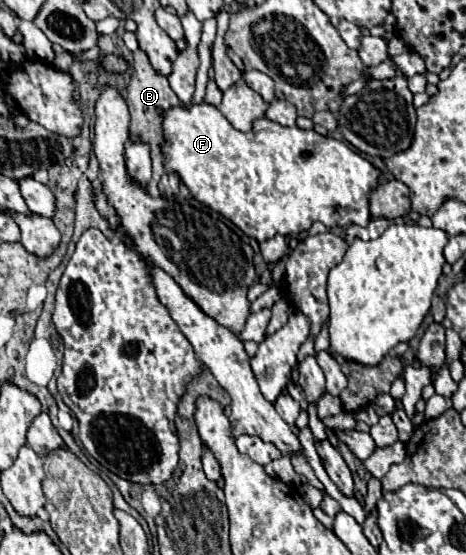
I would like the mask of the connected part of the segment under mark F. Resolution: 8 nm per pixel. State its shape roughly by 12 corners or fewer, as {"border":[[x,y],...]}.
{"border":[[205,104],[165,112],[165,168],[263,242],[367,226],[381,172],[345,142]]}

